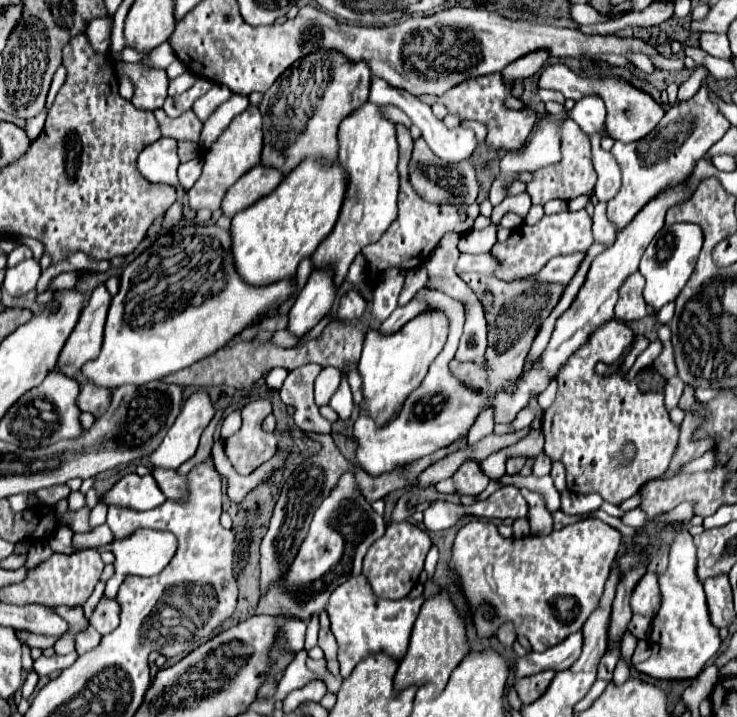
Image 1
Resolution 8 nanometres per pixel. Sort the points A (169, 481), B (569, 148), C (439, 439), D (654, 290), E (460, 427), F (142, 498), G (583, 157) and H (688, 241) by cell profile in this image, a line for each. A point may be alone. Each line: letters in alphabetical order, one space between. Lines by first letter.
A
B G
C E
D H
F

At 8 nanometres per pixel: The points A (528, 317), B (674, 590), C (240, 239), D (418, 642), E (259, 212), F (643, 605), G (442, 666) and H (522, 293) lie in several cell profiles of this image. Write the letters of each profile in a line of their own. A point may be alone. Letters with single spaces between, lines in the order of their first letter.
A H
B
C E
D G
F

